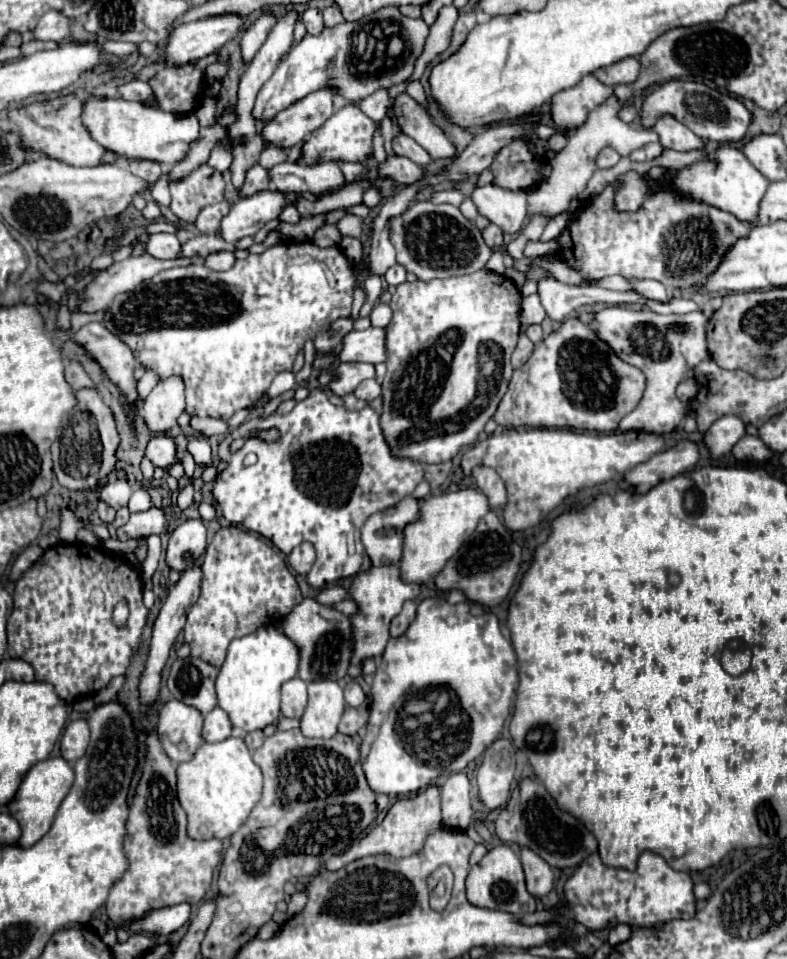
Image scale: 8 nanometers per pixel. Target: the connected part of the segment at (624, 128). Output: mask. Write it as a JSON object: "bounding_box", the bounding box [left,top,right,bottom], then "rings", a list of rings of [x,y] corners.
{"bounding_box":[528,96,658,218],"rings":[[[610,96],[604,104],[596,106],[586,122],[576,130],[574,136],[568,138],[568,144],[562,152],[558,152],[550,164],[552,164],[552,174],[538,186],[538,190],[532,190],[528,194],[528,214],[530,216],[546,216],[546,218],[556,218],[558,214],[566,212],[572,198],[582,192],[586,188],[586,182],[592,178],[594,170],[596,170],[596,156],[604,146],[612,146],[618,148],[620,156],[628,156],[632,150],[648,144],[648,142],[656,142],[658,136],[656,132],[648,132],[648,130],[636,130],[630,124],[622,122],[618,118],[618,112],[622,110],[622,102],[616,96]]]}

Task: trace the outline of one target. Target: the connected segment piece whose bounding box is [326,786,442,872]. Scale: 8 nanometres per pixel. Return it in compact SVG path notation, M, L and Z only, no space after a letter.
M430 786L424 792L420 792L414 798L402 798L398 800L390 812L386 814L386 818L382 820L382 824L378 824L372 832L368 832L362 840L354 842L346 852L332 856L326 862L326 868L330 872L336 872L340 868L344 868L346 864L366 858L366 856L376 856L376 854L390 854L390 856L410 856L414 852L418 852L426 840L426 836L430 836L436 828L440 828L442 816L440 816L440 788L438 786Z

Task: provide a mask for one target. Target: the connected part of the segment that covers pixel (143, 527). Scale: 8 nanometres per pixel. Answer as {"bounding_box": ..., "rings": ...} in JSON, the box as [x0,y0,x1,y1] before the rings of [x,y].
{"bounding_box":[118,508,166,542],"rings":[[[150,508],[140,514],[130,514],[130,520],[118,528],[118,540],[126,542],[130,538],[138,536],[150,536],[160,534],[166,530],[166,516],[158,508]]]}

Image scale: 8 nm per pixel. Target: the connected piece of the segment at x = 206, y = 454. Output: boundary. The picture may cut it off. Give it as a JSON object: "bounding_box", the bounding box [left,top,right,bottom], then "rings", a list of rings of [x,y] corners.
{"bounding_box":[186,436,210,464],"rings":[[[186,436],[190,446],[190,452],[196,460],[196,464],[210,464],[210,444],[198,436]]]}

